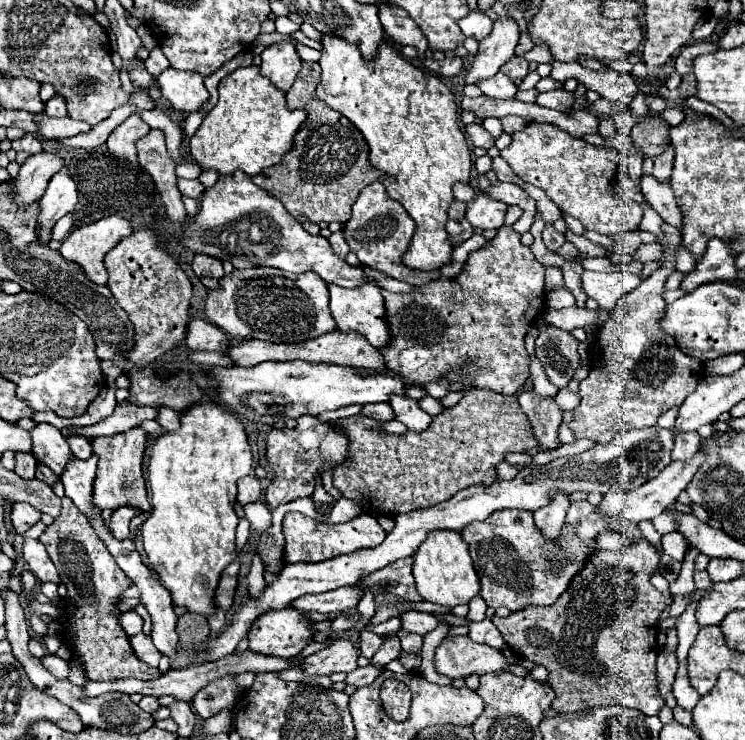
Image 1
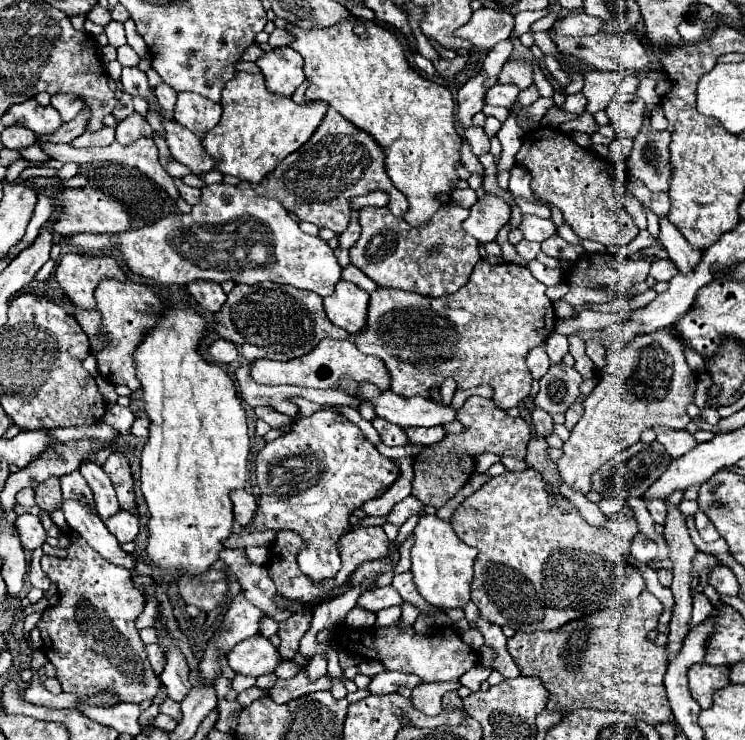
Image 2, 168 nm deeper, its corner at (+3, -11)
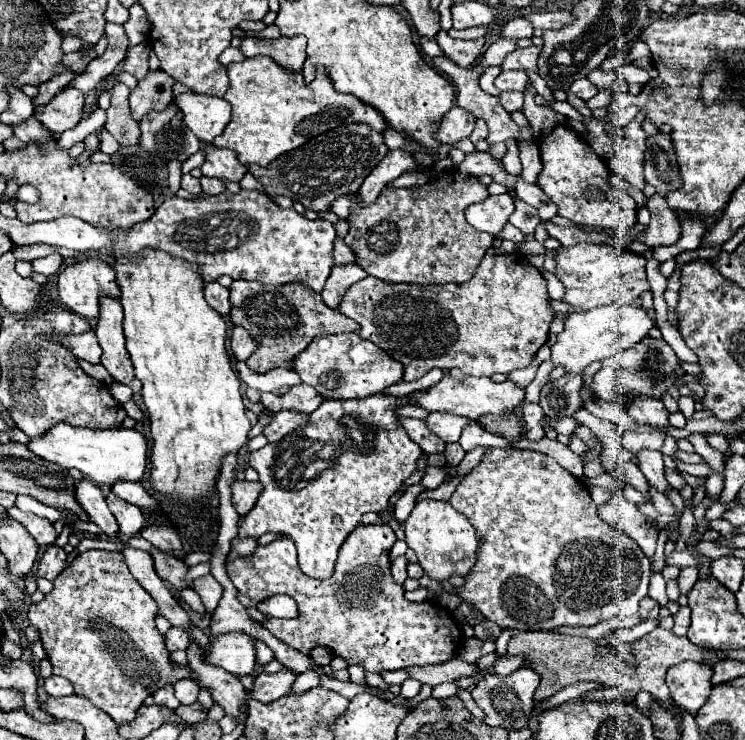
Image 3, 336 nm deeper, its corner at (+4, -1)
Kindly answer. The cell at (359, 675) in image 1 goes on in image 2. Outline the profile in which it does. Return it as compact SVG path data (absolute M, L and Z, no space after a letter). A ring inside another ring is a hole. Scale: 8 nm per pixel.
M382 671L378 673L376 677L372 677L372 683L368 685L368 689L374 693L374 695L384 695L384 693L396 693L398 689L406 687L406 689L414 689L418 687L420 681L416 675L410 675L410 673L400 673L400 671Z

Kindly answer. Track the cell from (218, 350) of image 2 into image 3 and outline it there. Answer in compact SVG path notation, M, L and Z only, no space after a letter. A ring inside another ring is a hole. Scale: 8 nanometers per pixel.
M243 327L233 329L233 339L231 339L231 351L239 361L245 361L255 349L255 341L251 339L251 333Z

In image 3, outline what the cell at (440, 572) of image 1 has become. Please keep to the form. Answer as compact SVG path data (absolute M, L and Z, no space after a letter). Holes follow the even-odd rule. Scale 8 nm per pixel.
M423 499L417 501L413 513L405 521L405 543L417 553L419 565L423 567L425 575L435 581L449 581L453 575L467 577L469 569L477 561L479 539L475 535L473 525L467 521L465 515L455 511L447 501Z

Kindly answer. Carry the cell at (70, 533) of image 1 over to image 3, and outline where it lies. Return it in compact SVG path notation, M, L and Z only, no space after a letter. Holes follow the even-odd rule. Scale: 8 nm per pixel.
M89 549L79 553L77 559L53 579L53 585L55 589L45 595L41 603L29 607L29 621L41 633L41 643L53 663L53 673L69 679L77 695L87 697L95 707L109 713L115 723L133 721L145 697L153 695L159 687L171 685L181 677L191 677L189 667L177 667L169 661L163 635L155 627L157 603L129 573L125 557L119 551Z

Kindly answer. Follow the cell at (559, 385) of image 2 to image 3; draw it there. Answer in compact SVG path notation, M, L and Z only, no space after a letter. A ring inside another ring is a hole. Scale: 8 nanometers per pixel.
M563 375L555 381L547 381L541 389L539 405L549 417L571 417L573 411L581 409L583 401L579 397L579 389L583 385L581 375Z

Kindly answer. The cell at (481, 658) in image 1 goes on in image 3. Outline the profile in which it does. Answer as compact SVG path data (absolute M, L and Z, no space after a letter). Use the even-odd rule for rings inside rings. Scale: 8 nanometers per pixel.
M385 523L359 525L345 539L333 577L317 581L299 569L293 539L281 535L273 543L257 547L251 561L235 559L229 563L227 575L239 593L255 601L265 601L277 593L285 593L297 601L299 615L295 619L267 617L265 627L279 641L301 653L309 653L315 645L321 645L347 659L349 665L361 663L371 673L405 669L409 665L437 665L459 657L463 633L451 615L437 608L433 601L407 601L403 587L393 581L389 551L395 541L393 529Z

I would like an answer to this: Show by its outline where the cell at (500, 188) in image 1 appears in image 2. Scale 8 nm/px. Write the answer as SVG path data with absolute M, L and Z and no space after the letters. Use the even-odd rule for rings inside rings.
M524 215L520 229L524 233L524 239L538 241L538 243L556 235L556 225L554 225L552 219L540 219L540 217L534 217L534 215Z

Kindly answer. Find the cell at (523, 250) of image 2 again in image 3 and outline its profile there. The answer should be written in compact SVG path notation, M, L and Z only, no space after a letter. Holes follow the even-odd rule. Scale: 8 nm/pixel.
M513 197L513 201L515 203L515 211L513 211L513 215L509 217L509 223L513 223L517 229L521 229L521 233L523 233L525 237L533 235L533 233L535 233L535 227L537 227L539 221L541 221L539 213L537 213L537 207L525 203L525 201L519 199L519 197Z

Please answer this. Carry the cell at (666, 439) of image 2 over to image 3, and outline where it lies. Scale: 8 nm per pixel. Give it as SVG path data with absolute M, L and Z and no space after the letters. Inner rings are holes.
M633 401L633 405L629 405L627 413L643 425L651 425L655 429L667 429L671 427L669 423L669 411L665 409L663 401Z

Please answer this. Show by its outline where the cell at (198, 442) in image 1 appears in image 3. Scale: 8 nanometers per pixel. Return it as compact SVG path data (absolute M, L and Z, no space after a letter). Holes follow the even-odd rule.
M145 249L141 257L133 261L113 261L111 267L117 271L117 283L121 289L127 351L135 367L135 377L143 383L141 397L151 421L153 445L149 483L155 493L163 493L179 501L211 497L223 457L237 453L247 443L247 433L251 429L241 399L241 381L233 371L231 357L225 349L227 325L221 313L205 301L201 275L197 273L197 267L187 261Z

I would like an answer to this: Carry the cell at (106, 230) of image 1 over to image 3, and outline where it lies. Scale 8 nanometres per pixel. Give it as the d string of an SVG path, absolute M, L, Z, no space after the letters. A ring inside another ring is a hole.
M85 257L85 259L79 259L79 261L67 265L59 273L57 287L59 287L59 297L61 297L63 305L67 305L71 311L75 311L77 315L81 315L85 319L99 317L99 297L101 295L119 297L115 269L107 261L103 261L101 257Z

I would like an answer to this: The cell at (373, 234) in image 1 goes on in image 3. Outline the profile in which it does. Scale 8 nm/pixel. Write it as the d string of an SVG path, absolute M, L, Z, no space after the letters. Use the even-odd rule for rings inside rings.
M447 169L423 187L383 189L373 205L359 207L351 195L349 235L345 243L353 249L357 265L369 275L387 283L445 285L469 281L485 251L493 243L493 235L473 229L465 221L465 209L487 197L487 187L473 175L461 175Z

